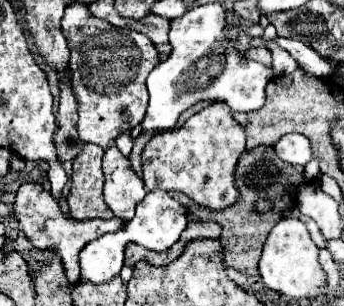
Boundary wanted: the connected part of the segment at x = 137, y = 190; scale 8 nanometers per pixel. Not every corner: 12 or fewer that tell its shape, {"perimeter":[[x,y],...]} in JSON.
{"perimeter":[[116,145],[104,151],[104,199],[130,221],[146,197]]}

